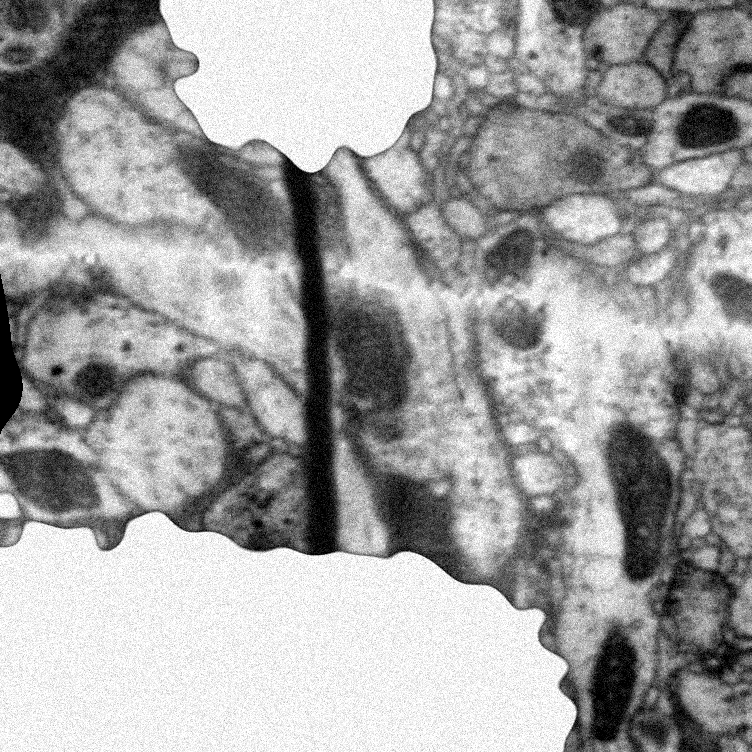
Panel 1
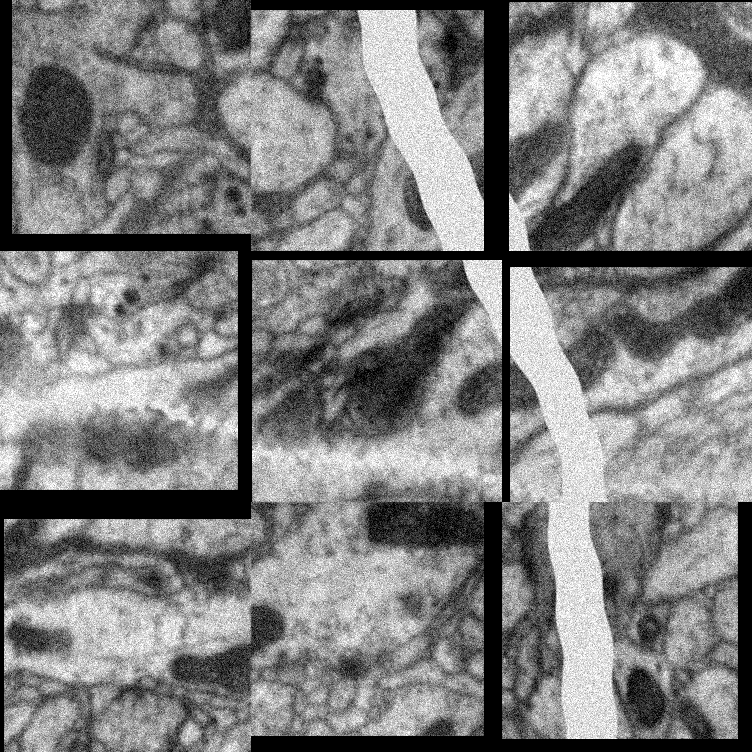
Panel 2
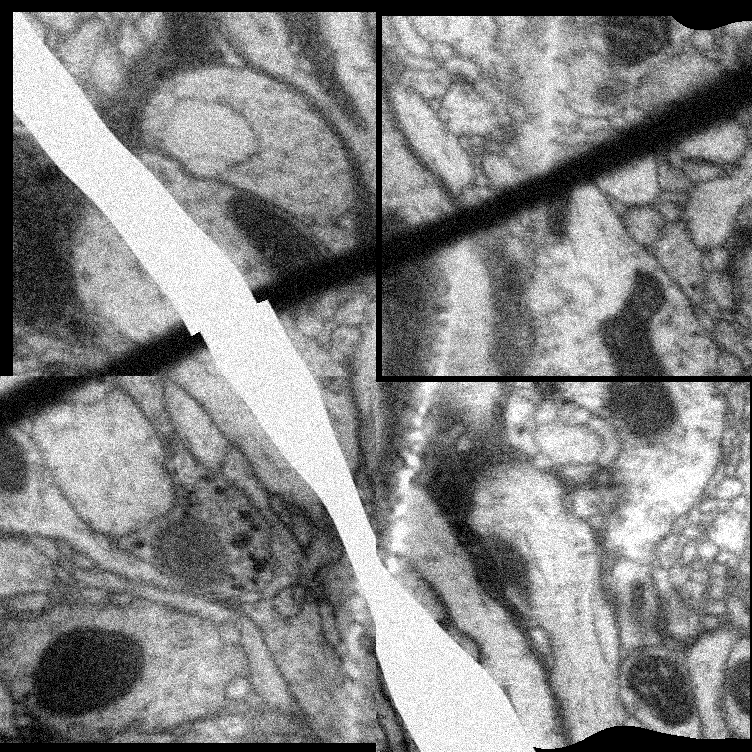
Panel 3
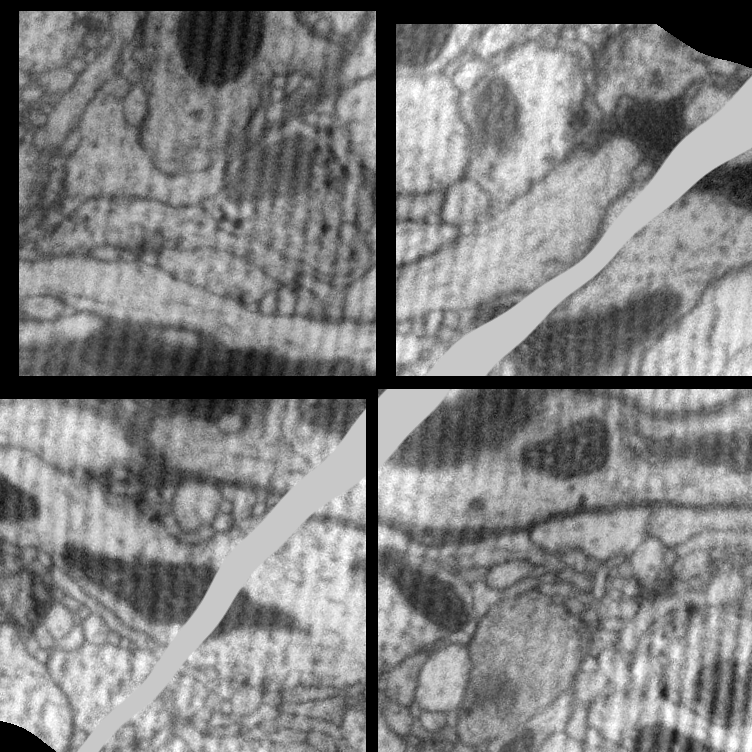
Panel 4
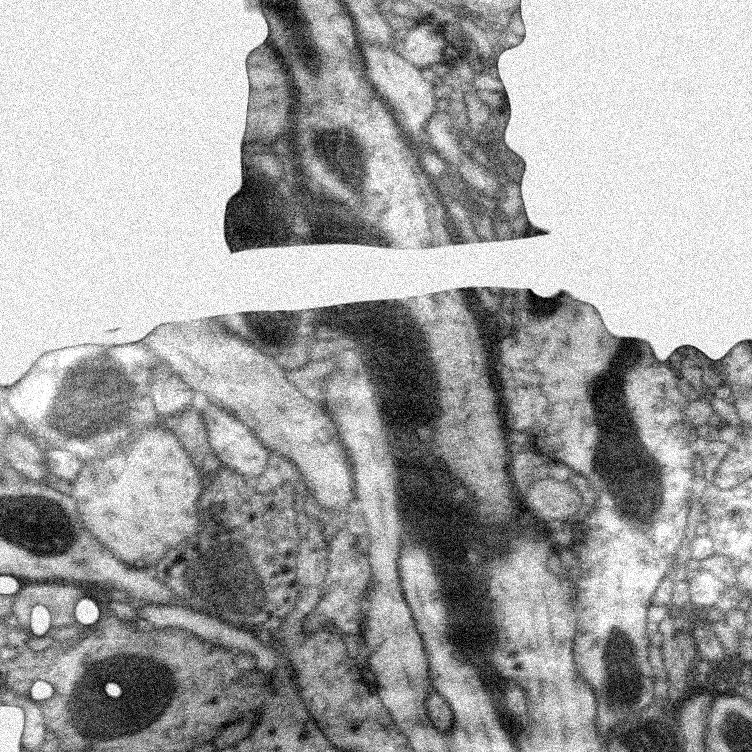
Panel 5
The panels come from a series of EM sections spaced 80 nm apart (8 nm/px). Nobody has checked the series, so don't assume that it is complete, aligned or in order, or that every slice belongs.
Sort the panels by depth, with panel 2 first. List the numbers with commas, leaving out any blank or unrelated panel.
2, 1, 4, 5, 3

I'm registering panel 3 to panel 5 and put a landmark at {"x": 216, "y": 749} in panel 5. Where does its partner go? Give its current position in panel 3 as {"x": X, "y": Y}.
{"x": 201, "y": 719}

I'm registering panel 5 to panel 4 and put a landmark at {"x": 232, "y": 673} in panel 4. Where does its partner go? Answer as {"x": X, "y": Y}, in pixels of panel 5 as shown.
{"x": 679, "y": 428}

